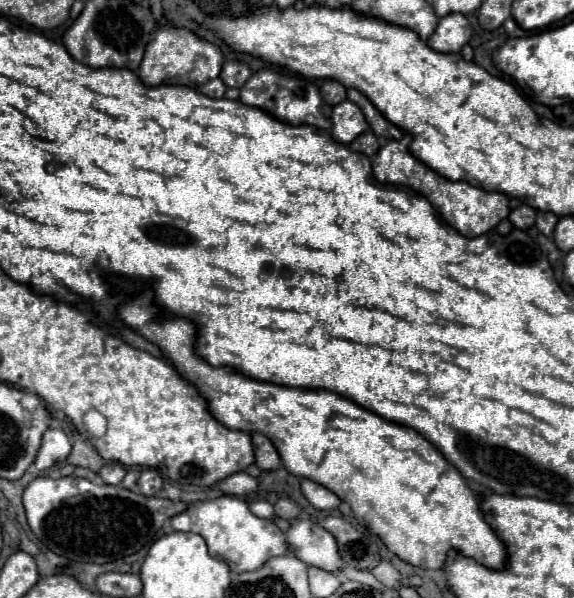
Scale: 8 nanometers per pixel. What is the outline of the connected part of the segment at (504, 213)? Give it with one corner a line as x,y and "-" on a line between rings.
404,135
402,139
392,139
376,153
376,157
372,161
372,171
374,171
376,179
380,179
380,183
406,185
406,187
414,189
416,193
424,195
432,203
432,207
436,207
436,211
440,211
442,219
450,227
456,227
456,231
460,231
460,235
468,235
468,237
482,235
482,233
494,229
502,219
508,217
510,205
508,205
508,197
504,193
486,191
486,189
474,187
466,181
444,179
442,175
432,171
428,165
418,161
408,151
410,141
412,141
410,135

